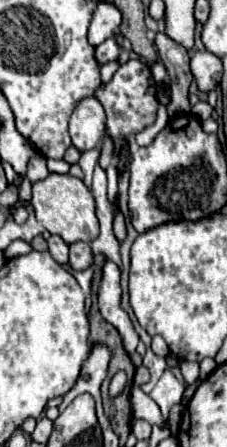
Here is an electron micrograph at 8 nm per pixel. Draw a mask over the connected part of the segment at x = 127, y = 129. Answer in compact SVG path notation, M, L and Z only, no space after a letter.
M140 59L126 61L124 65L118 67L114 73L112 81L108 85L100 85L96 91L96 99L102 103L108 123L106 123L106 133L116 139L116 151L126 145L126 137L130 133L138 133L152 125L156 121L156 111L158 111L158 101L156 101L156 83L152 79L152 73L148 71L146 63Z

